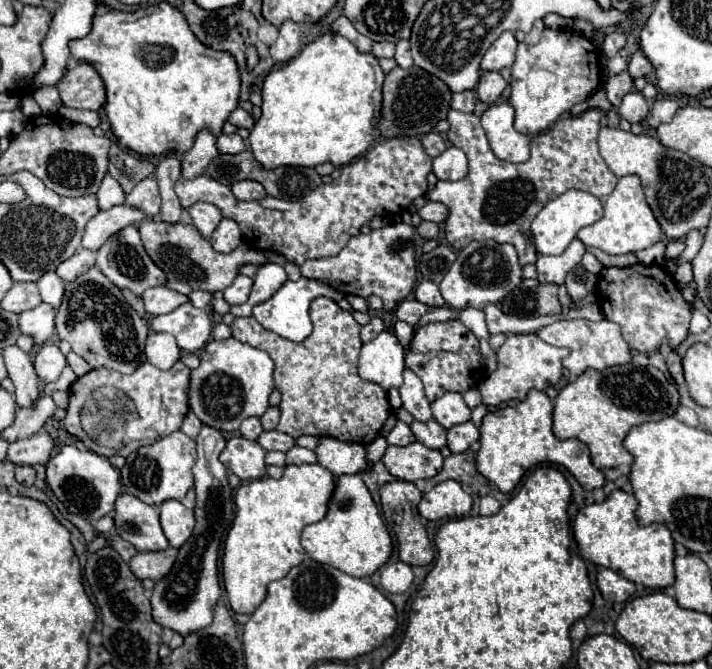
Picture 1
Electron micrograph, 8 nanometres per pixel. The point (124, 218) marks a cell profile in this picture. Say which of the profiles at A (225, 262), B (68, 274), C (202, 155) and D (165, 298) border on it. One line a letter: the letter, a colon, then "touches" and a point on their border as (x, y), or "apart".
A: touches (143, 221)
B: touches (89, 248)
C: apart
D: apart

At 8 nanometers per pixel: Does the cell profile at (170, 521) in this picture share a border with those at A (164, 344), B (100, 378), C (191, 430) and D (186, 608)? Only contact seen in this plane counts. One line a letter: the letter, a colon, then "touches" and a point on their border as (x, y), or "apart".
A: apart
B: apart
C: apart
D: touches (193, 528)

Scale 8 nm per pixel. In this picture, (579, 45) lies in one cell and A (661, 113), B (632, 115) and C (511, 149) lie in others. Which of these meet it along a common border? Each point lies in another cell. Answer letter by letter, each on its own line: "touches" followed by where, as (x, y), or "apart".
A: apart
B: apart
C: touches (513, 121)

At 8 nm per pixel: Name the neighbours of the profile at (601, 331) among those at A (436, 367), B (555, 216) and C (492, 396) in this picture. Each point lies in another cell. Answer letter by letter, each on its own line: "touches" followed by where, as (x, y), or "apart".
A: apart
B: apart
C: touches (556, 346)

